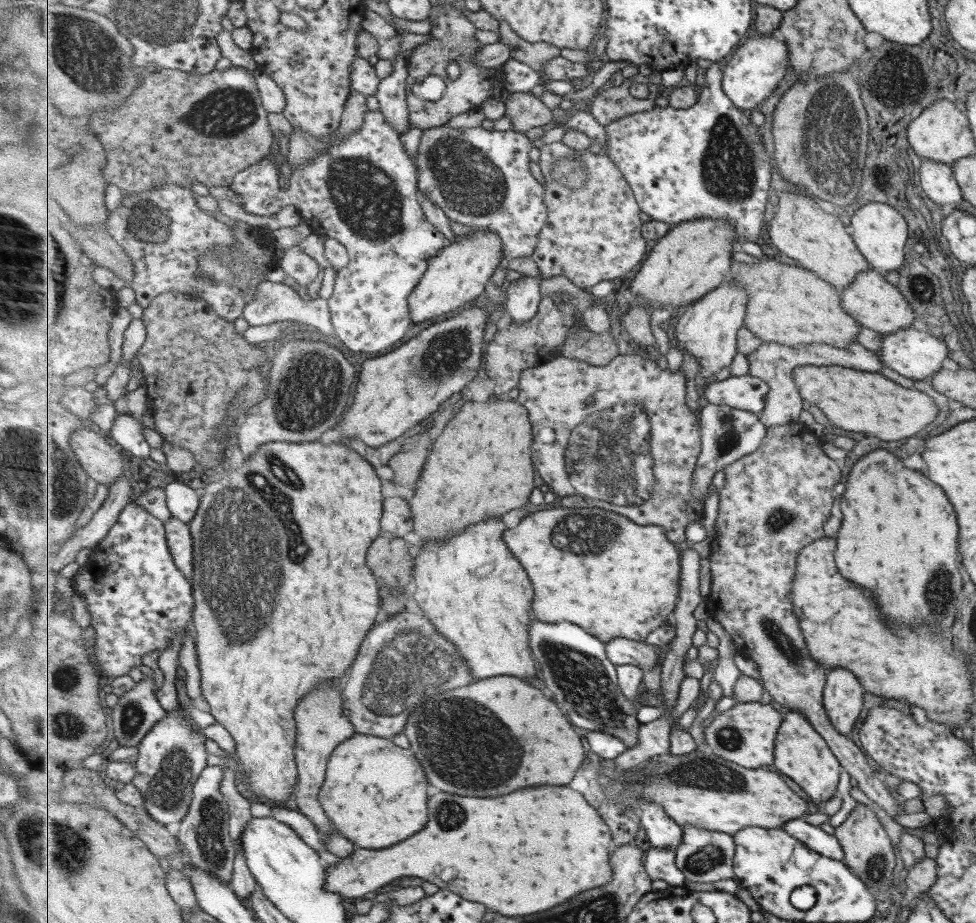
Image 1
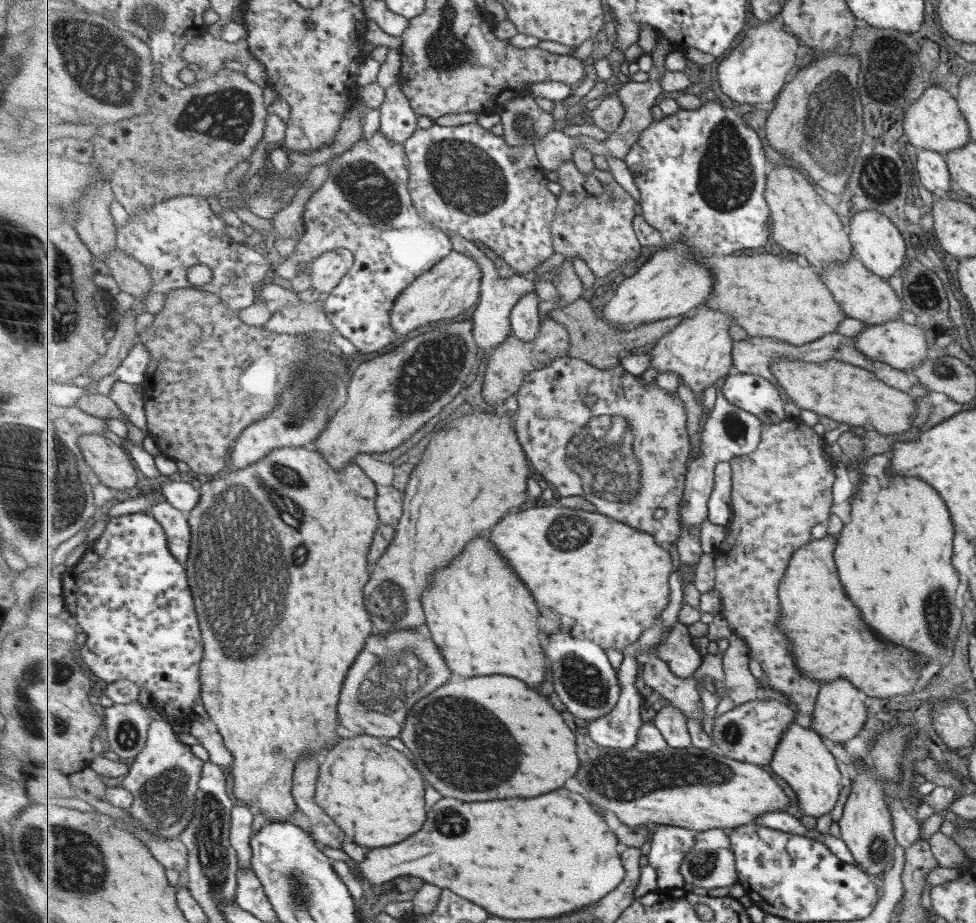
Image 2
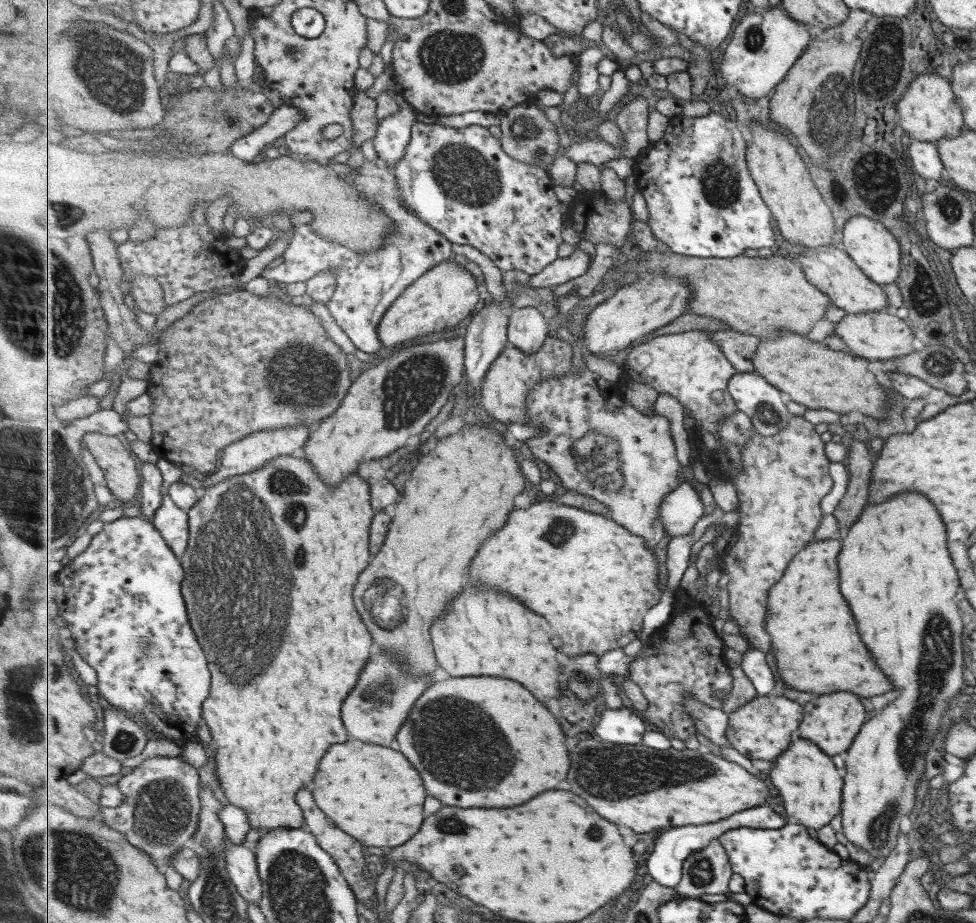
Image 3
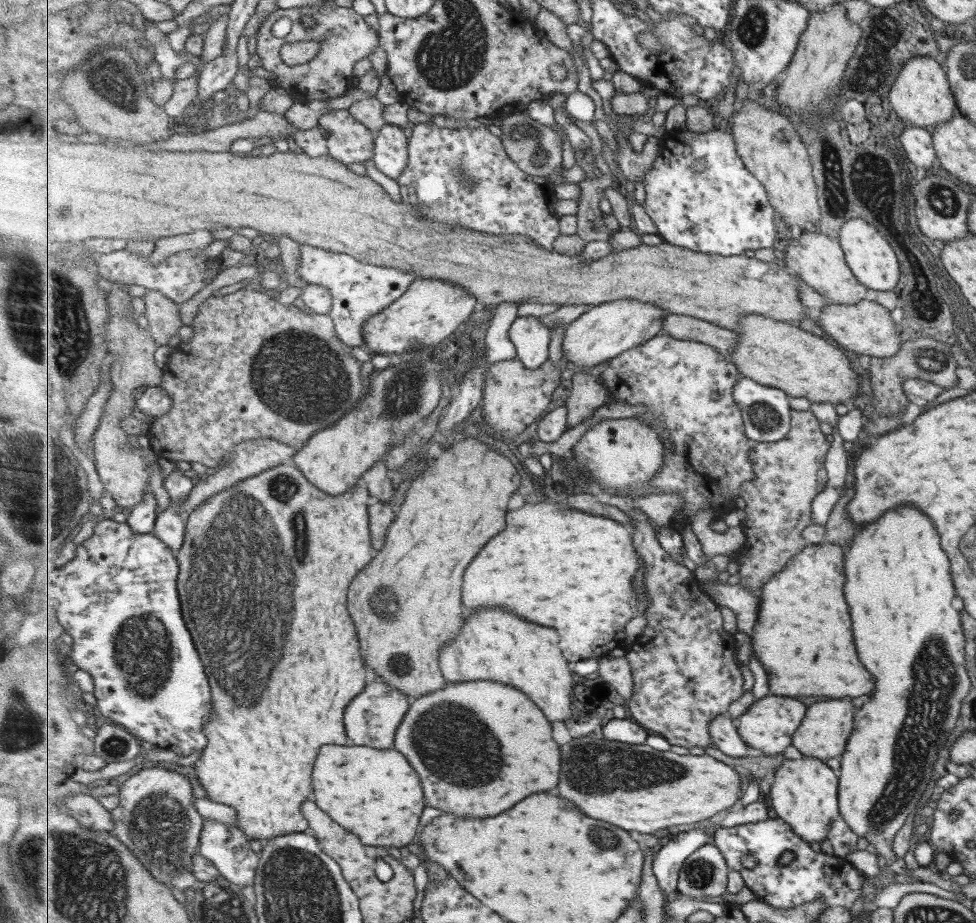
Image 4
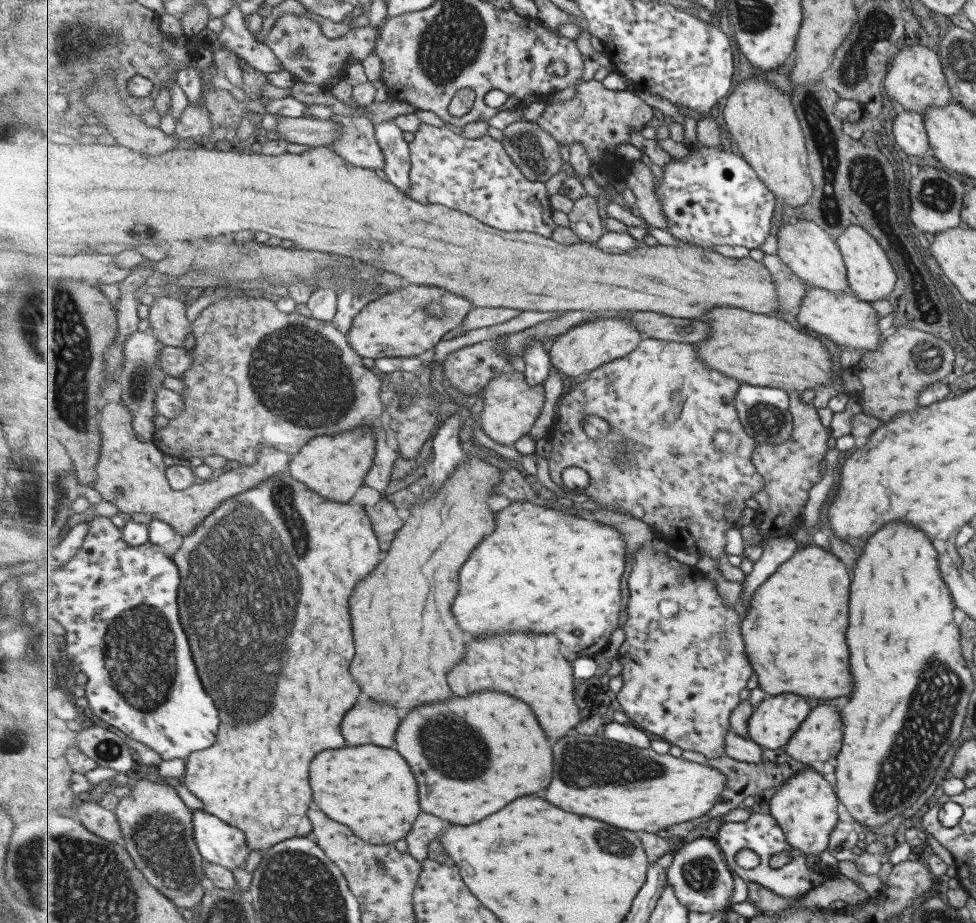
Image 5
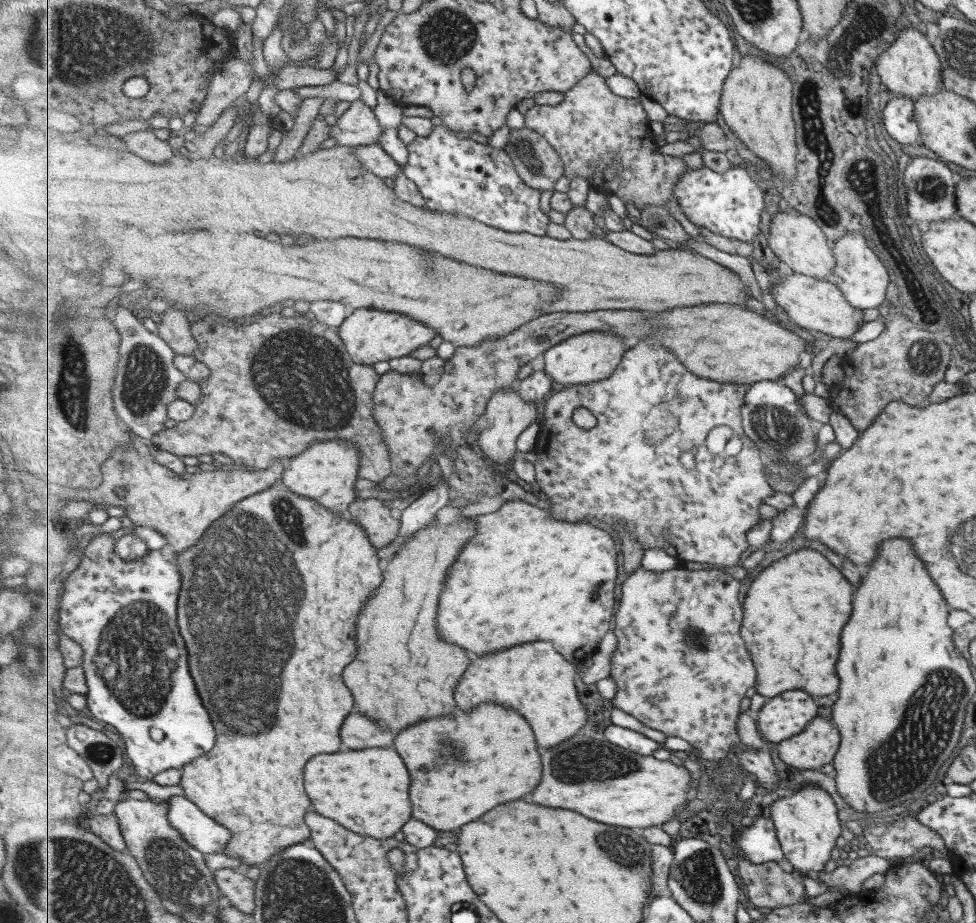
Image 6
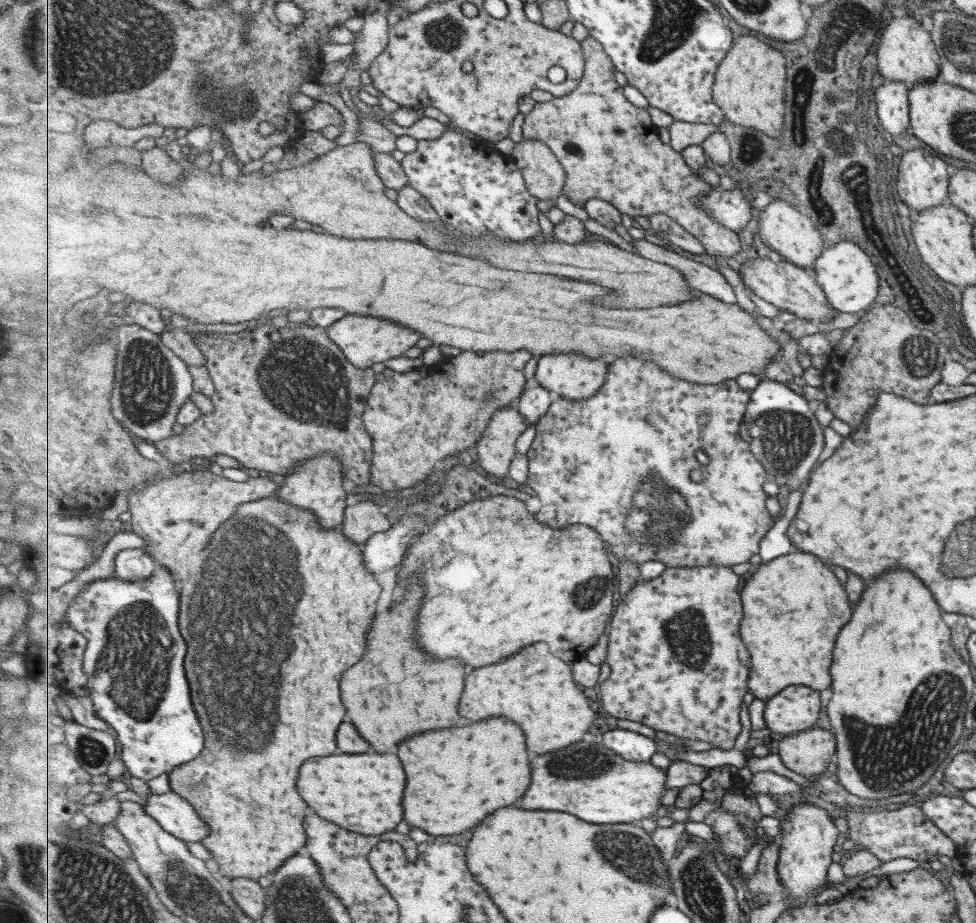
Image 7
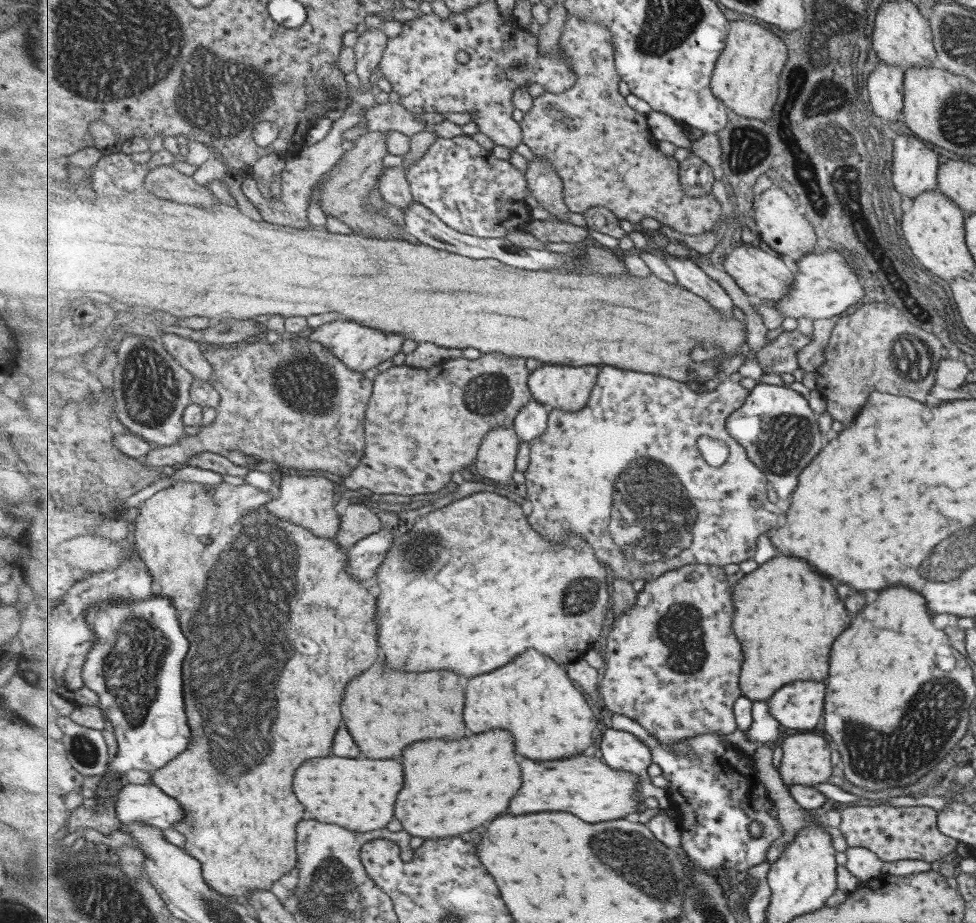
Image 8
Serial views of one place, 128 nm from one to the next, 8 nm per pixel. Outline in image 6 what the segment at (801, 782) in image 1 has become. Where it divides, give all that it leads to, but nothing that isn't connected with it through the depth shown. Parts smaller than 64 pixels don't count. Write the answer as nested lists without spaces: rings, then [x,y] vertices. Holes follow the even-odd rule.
[[[805,784],[793,793],[781,794],[767,810],[767,814],[776,824],[777,836],[780,837],[789,869],[805,875],[819,872],[829,858],[835,838],[841,832],[835,816],[835,801],[829,793],[819,785]]]

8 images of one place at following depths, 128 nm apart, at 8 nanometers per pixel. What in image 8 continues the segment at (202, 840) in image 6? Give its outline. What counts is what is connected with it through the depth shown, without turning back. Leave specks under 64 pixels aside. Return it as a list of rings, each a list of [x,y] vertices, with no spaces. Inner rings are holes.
[[[153,782],[148,785],[123,783],[116,807],[119,820],[125,825],[149,823],[162,829],[175,829],[186,817],[183,805]]]

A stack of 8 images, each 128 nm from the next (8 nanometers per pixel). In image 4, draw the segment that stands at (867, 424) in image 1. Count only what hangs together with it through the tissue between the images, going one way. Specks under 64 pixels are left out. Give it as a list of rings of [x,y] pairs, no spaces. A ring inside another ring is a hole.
[[[759,314],[742,316],[740,327],[735,332],[740,336],[740,343],[728,359],[738,366],[741,376],[780,388],[789,397],[807,398],[810,403],[828,402],[834,406],[857,396],[857,372],[842,350],[822,337],[802,330],[797,324]]]

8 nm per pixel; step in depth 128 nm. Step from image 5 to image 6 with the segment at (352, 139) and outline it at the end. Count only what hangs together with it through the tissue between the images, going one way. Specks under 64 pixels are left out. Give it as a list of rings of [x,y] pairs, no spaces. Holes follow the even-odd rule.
[[[380,144],[355,147],[355,153],[369,171],[384,179],[395,180],[402,171],[402,166]]]

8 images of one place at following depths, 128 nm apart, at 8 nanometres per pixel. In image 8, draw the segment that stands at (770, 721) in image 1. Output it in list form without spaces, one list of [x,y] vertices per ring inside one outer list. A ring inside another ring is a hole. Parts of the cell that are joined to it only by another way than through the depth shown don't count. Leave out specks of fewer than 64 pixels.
[[[805,680],[789,684],[767,703],[771,714],[786,728],[812,732],[823,712],[823,684]]]

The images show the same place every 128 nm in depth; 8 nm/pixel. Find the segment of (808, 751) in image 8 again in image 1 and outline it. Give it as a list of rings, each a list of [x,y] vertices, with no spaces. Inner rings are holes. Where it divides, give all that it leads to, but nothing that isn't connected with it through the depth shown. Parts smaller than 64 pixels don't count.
[[[845,668],[829,670],[825,679],[824,705],[828,719],[841,736],[849,737],[850,730],[861,714],[864,685],[855,680],[855,676]]]

